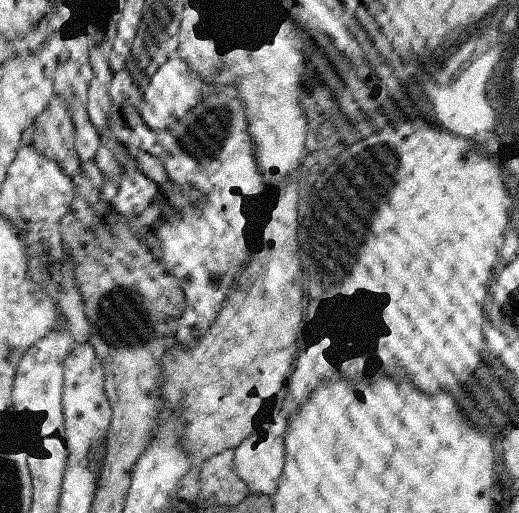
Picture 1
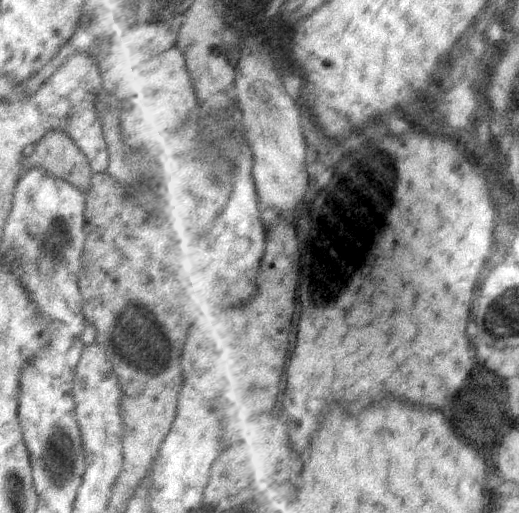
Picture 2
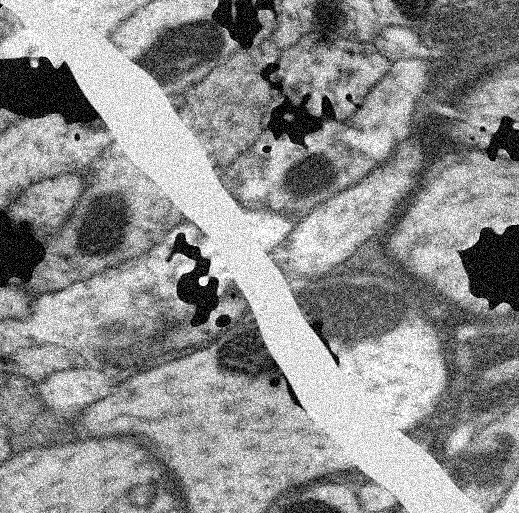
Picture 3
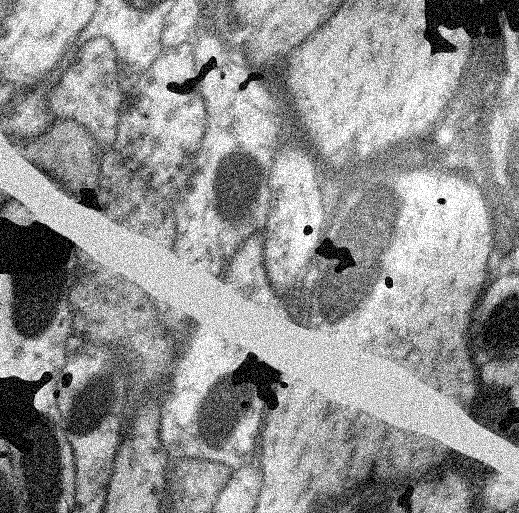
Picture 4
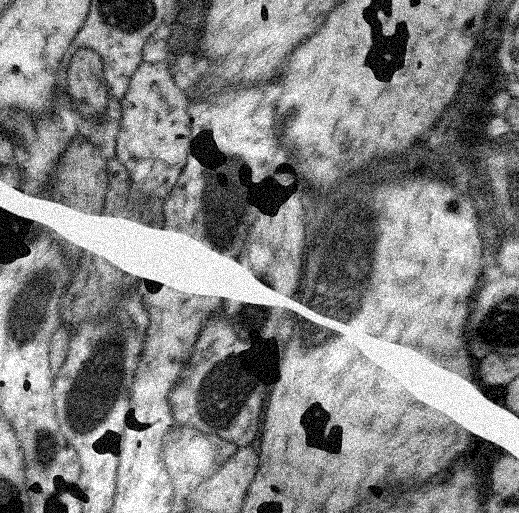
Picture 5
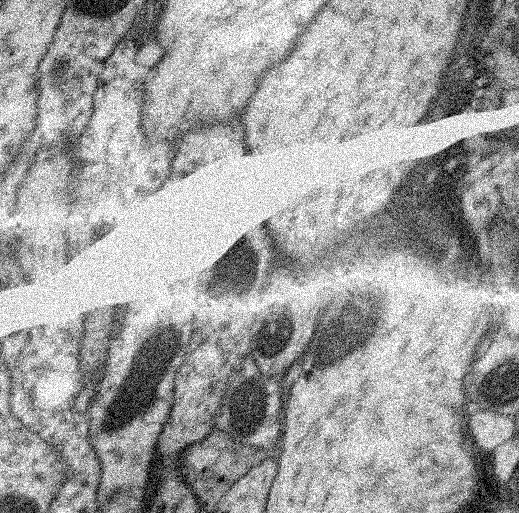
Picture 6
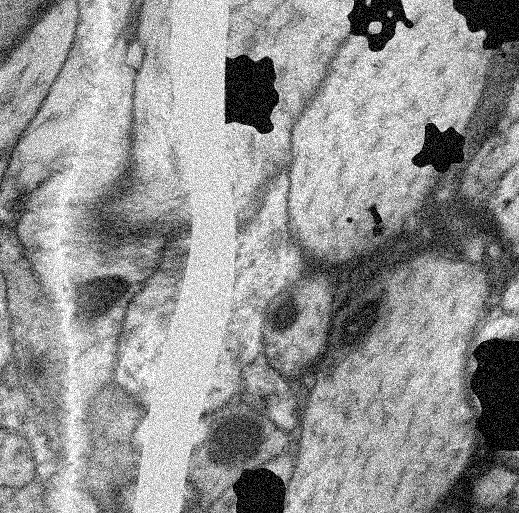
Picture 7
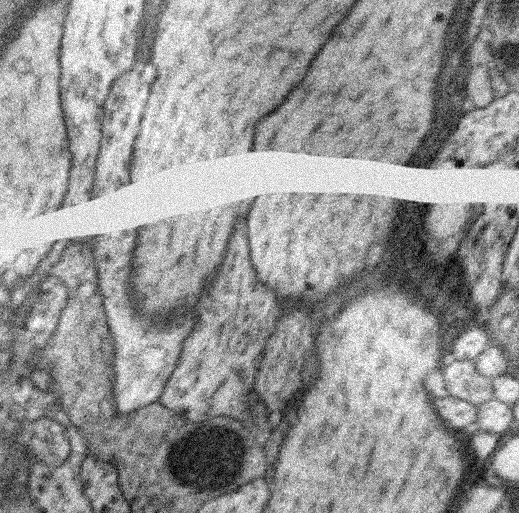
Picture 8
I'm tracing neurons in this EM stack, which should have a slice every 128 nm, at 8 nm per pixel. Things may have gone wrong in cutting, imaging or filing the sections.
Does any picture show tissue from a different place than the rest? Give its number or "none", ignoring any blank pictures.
none

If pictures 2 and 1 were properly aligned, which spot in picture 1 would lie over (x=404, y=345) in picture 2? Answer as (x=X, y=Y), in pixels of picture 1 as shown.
(x=409, y=348)

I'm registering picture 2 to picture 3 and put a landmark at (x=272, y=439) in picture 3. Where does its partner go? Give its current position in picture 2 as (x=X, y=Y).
(x=410, y=311)

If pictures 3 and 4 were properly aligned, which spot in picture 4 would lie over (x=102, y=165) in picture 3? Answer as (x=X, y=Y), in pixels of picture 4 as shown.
(x=80, y=326)

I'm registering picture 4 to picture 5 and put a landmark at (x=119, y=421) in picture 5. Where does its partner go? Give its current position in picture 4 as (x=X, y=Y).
(x=116, y=424)

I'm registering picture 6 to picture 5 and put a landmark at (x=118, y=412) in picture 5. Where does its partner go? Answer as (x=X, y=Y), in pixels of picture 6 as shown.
(x=151, y=423)

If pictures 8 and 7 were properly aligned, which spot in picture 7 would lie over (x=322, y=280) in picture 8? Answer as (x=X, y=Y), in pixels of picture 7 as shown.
(x=351, y=273)

